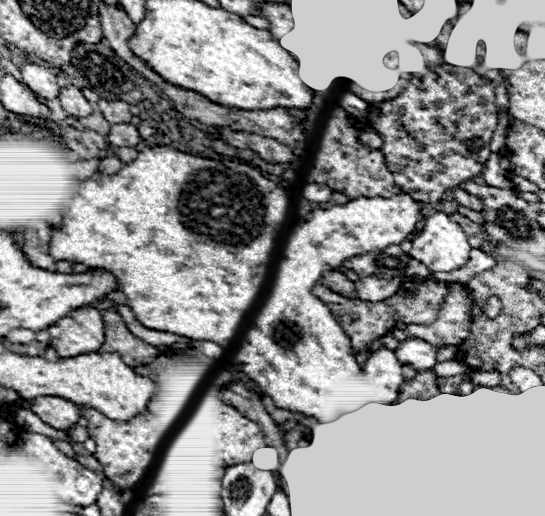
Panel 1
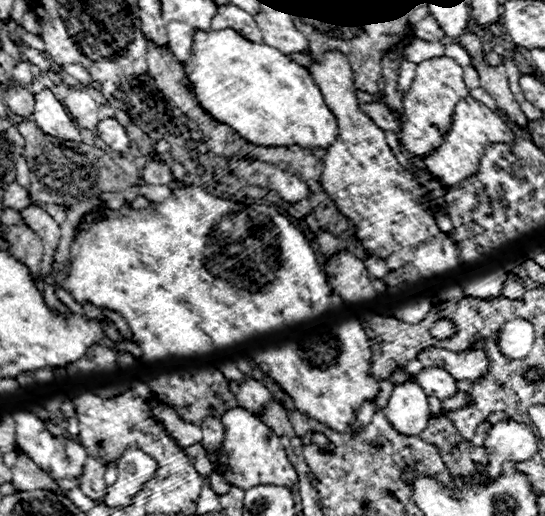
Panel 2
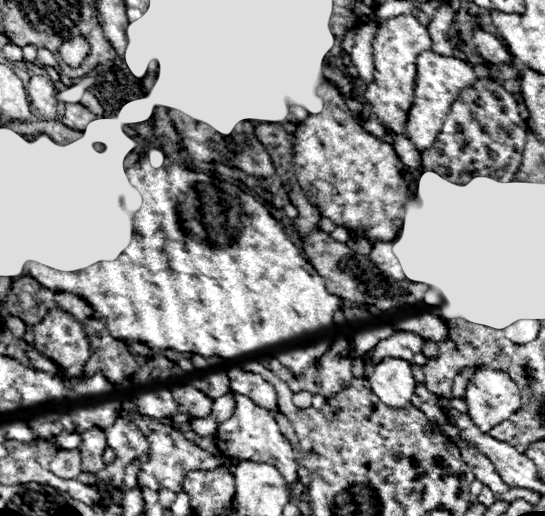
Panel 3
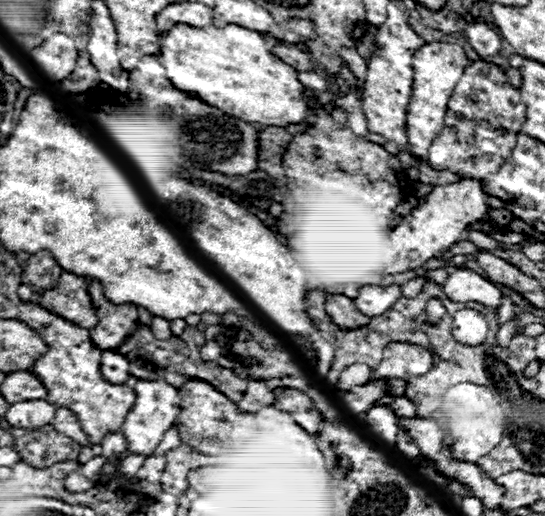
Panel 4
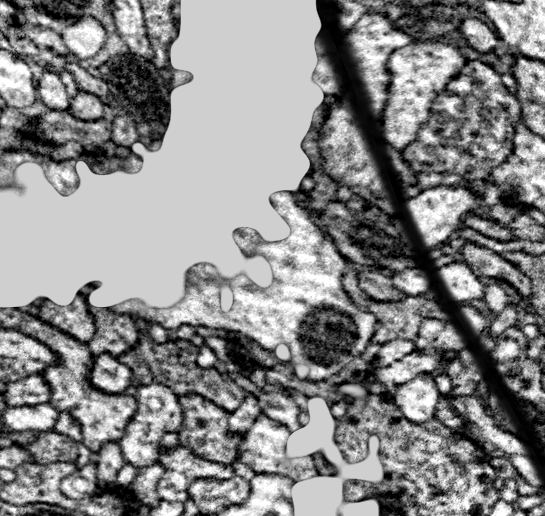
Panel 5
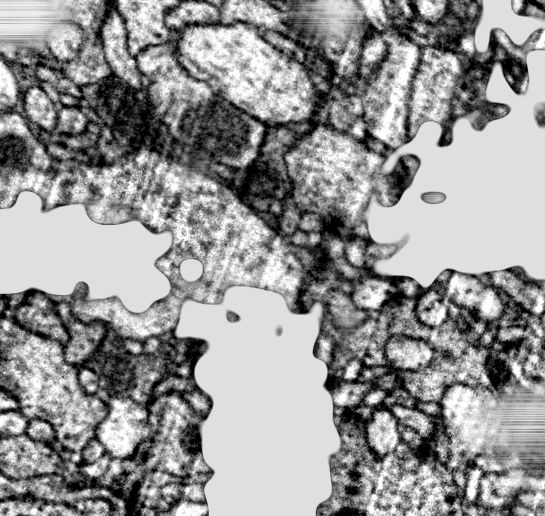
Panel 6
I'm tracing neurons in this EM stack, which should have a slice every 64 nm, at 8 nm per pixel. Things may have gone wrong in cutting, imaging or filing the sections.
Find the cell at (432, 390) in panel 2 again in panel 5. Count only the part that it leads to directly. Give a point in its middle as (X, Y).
(417, 363)

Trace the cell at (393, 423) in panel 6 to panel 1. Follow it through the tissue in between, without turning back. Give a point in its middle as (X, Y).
(383, 375)

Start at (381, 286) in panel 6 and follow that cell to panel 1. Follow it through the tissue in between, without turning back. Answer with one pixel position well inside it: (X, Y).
(369, 289)

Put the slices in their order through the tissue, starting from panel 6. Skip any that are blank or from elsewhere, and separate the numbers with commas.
6, 4, 5, 3, 2, 1

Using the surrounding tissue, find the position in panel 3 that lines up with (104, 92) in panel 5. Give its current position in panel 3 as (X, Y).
(96, 105)

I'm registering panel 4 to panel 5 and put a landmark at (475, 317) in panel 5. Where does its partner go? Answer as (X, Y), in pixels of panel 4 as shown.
(488, 317)

